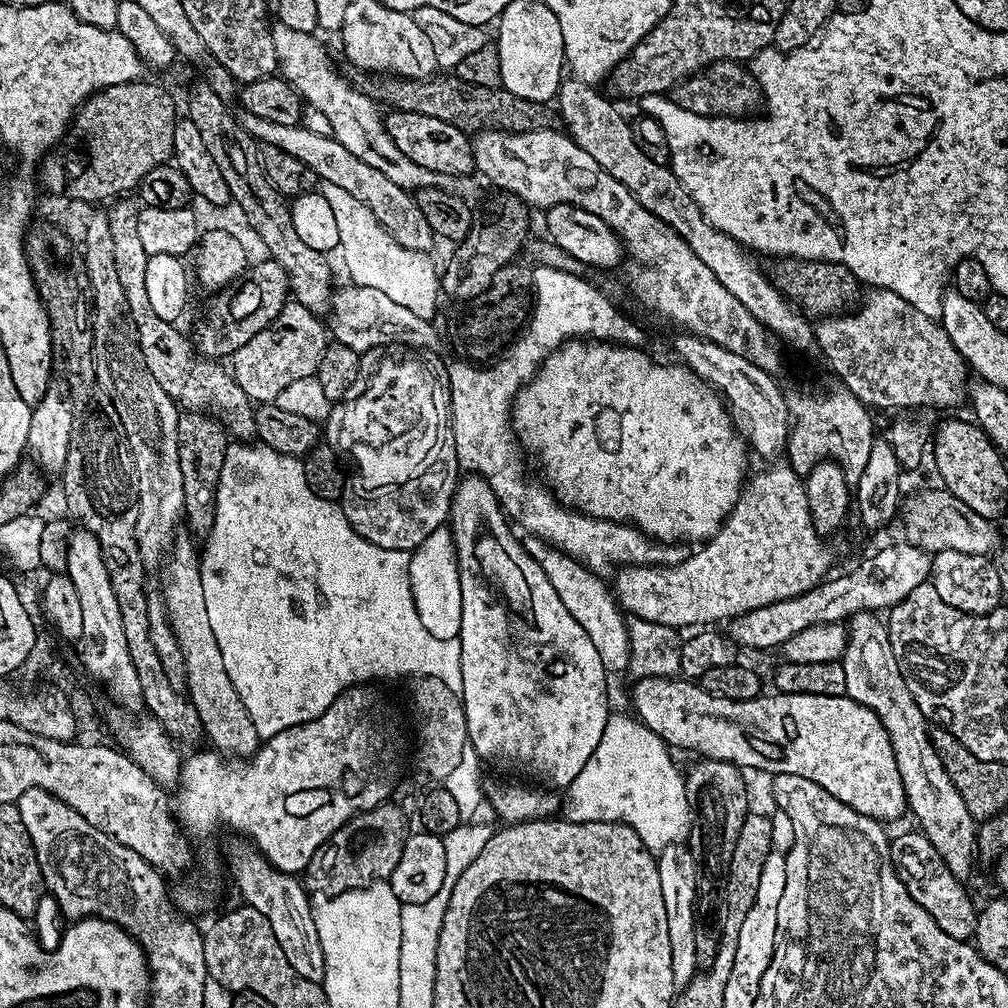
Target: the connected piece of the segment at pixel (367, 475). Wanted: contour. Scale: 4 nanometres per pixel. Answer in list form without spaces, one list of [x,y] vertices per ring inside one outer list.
[[[384,360],[368,385],[353,398],[333,403],[322,432],[326,443],[341,457],[352,459],[356,473],[347,477],[339,506],[350,526],[362,538],[386,550],[411,553],[434,530],[445,527],[458,483],[456,443],[450,419],[450,389],[445,377],[420,360]]]

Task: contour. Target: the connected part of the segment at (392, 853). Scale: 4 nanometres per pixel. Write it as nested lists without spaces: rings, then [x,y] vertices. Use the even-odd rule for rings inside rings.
[[[385,802],[377,808],[357,812],[313,854],[302,873],[302,883],[309,893],[321,892],[319,895],[324,898],[337,896],[387,881],[394,874],[394,866],[398,866],[398,858],[402,858],[404,844],[408,841],[410,827],[403,810],[392,803]]]

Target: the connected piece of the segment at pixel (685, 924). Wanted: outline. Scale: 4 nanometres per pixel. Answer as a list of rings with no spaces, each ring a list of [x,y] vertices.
[[[683,843],[667,844],[658,853],[658,878],[662,882],[662,902],[666,906],[666,930],[670,933],[670,970],[674,970],[677,989],[687,988],[701,963],[698,958],[698,927],[696,928],[696,863]]]

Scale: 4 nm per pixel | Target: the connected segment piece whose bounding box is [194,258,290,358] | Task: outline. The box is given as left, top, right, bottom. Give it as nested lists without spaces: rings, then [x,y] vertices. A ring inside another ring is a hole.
[[[271,258],[263,259],[257,264],[255,261],[235,284],[220,289],[209,299],[212,301],[205,306],[204,317],[197,322],[194,335],[194,347],[199,355],[209,358],[232,357],[238,349],[246,346],[246,342],[250,342],[250,338],[254,338],[254,334],[266,330],[266,326],[270,326],[270,322],[274,322],[285,304],[289,303],[286,270],[282,270],[282,266]]]

